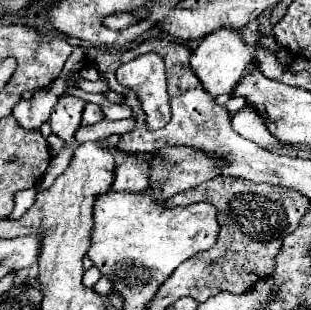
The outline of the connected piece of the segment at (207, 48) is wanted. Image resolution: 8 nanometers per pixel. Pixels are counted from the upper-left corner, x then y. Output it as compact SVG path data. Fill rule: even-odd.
M221 27L217 31L211 33L211 37L205 37L199 47L193 51L191 55L191 69L195 71L195 75L199 77L201 85L205 87L205 91L217 99L219 95L227 95L235 89L235 85L239 83L239 77L243 77L243 71L247 69L247 65L253 61L255 51L257 49L269 49L269 51L277 51L281 49L281 45L271 37L271 35L263 35L255 41L255 45L247 45L247 41L243 41L243 31L241 29L231 29L231 27Z

